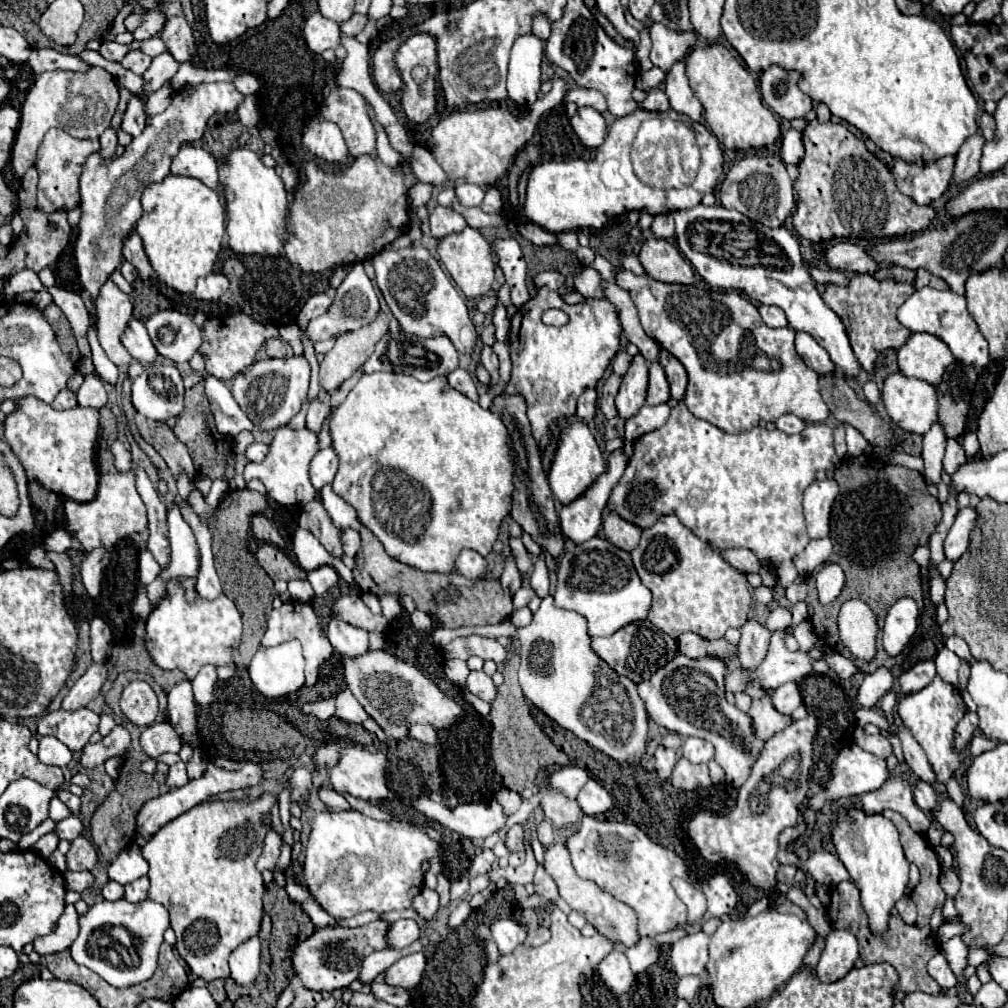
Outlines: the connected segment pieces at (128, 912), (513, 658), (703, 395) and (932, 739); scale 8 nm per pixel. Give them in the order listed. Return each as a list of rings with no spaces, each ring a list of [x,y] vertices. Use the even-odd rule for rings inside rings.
[[[125,898],[117,902],[97,902],[85,916],[79,918],[79,936],[71,946],[71,956],[77,964],[83,964],[97,972],[115,988],[129,988],[145,982],[157,968],[157,954],[163,942],[163,934],[169,928],[169,910],[153,900],[131,904]],[[123,926],[127,930],[127,948],[121,940],[113,938],[111,928]]]
[[[511,654],[505,662],[503,676],[505,682],[497,688],[497,698],[491,704],[491,756],[495,760],[495,770],[503,776],[503,782],[509,790],[523,792],[533,787],[533,780],[541,768],[549,766],[567,766],[569,758],[563,750],[557,750],[551,738],[541,730],[537,720],[527,706],[519,682],[517,682],[517,668],[519,668],[519,654]]]
[[[625,268],[615,270],[615,284],[631,294],[645,334],[685,366],[689,386],[683,402],[697,418],[707,420],[729,434],[751,430],[759,420],[775,422],[781,414],[795,414],[803,422],[827,420],[829,410],[819,392],[819,374],[799,358],[793,346],[795,332],[791,328],[775,330],[765,326],[757,308],[741,294],[731,290],[725,294],[721,292],[717,298],[711,294],[713,290],[665,284],[651,276],[635,276]],[[745,340],[769,360],[779,362],[781,368],[755,370],[749,366],[749,360],[743,364],[741,356],[745,352]]]
[[[935,676],[935,680],[929,686],[925,686],[923,690],[919,690],[915,694],[901,696],[897,712],[899,712],[901,720],[905,722],[905,726],[911,728],[911,732],[913,732],[915,740],[919,742],[919,746],[925,750],[925,754],[929,758],[929,764],[935,772],[937,782],[947,784],[949,778],[953,778],[955,770],[961,764],[961,752],[957,752],[953,748],[955,728],[957,728],[959,720],[963,718],[963,714],[967,712],[965,702],[961,698],[961,692],[951,684],[945,684],[939,676]]]

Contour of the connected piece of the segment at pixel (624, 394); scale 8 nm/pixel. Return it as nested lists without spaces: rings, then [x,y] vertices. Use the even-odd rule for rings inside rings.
[[[637,354],[633,356],[633,362],[623,376],[619,394],[617,394],[617,412],[621,418],[631,418],[637,414],[637,410],[645,404],[647,394],[647,378],[649,378],[649,364],[647,360]]]

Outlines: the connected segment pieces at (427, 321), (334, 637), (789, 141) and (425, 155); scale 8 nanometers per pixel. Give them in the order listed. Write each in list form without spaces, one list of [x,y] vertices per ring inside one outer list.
[[[409,246],[401,250],[383,250],[373,256],[373,268],[377,286],[381,288],[389,310],[407,334],[417,338],[443,334],[453,342],[457,352],[473,354],[477,346],[477,330],[469,318],[465,300],[427,248]]]
[[[329,620],[327,638],[343,658],[359,658],[369,652],[367,632],[357,630],[355,626],[345,626],[341,620]]]
[[[789,130],[781,136],[781,158],[785,164],[799,164],[805,156],[805,150],[803,150],[803,142],[801,142],[801,132],[797,130]]]
[[[415,146],[413,156],[411,156],[411,164],[413,164],[413,170],[421,182],[431,184],[433,188],[441,188],[447,184],[445,172],[441,170],[441,166],[437,166],[435,158],[425,148]]]

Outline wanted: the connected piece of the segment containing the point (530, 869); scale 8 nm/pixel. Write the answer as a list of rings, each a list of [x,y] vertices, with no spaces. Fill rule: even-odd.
[[[529,842],[525,843],[526,860],[517,866],[517,868],[511,868],[507,866],[505,868],[498,868],[496,870],[491,869],[489,871],[490,880],[494,881],[494,877],[504,877],[508,883],[514,887],[517,884],[527,885],[533,882],[533,878],[536,872],[537,863]]]

